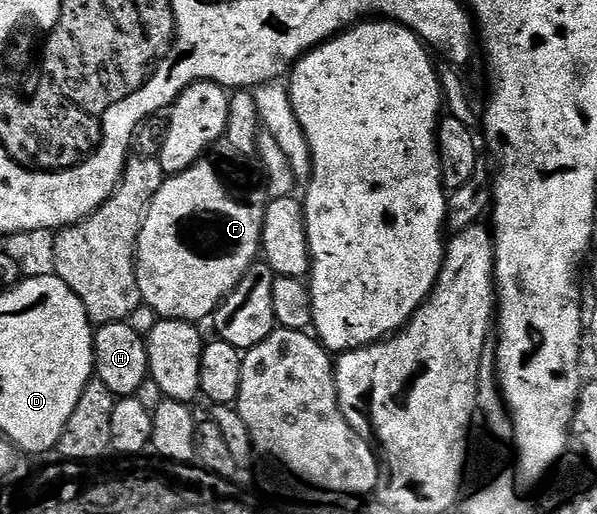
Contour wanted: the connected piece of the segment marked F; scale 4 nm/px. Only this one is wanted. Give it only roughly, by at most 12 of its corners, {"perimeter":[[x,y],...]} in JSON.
{"perimeter":[[172,173],[135,244],[164,321],[203,323],[256,264],[264,182]]}

